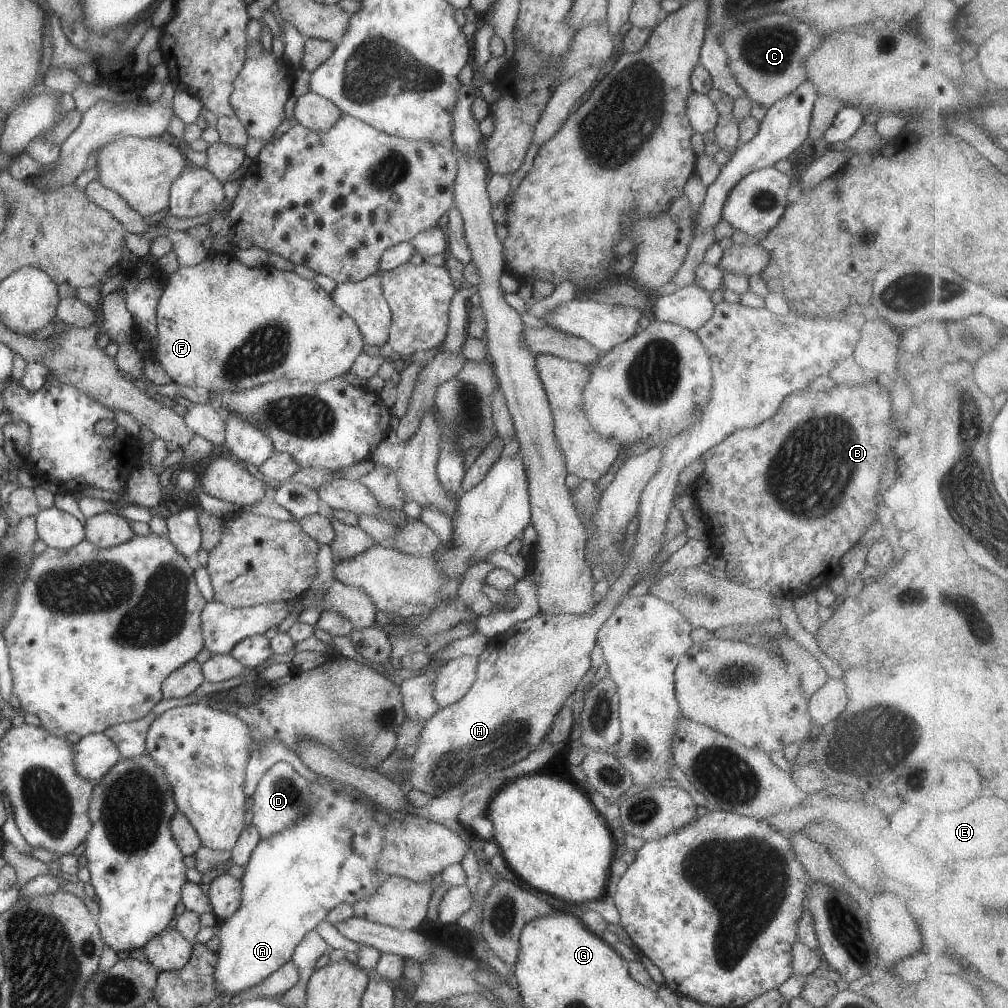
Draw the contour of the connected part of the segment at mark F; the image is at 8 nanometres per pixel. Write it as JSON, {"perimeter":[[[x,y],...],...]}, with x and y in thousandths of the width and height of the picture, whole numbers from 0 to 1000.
{"perimeter":[[[208,250],[197,262],[190,265],[176,265],[176,268],[167,272],[166,276],[155,304],[155,335],[152,337],[150,345],[154,347],[155,359],[174,381],[189,385],[197,383],[207,389],[233,389],[248,386],[276,375],[317,380],[344,370],[348,361],[352,359],[352,355],[359,349],[361,339],[354,320],[345,312],[342,312],[342,309],[329,299],[327,292],[311,277],[301,277],[292,269],[280,269],[271,266],[268,262],[246,265],[241,263],[235,255],[229,256],[227,250],[225,252]]]}

